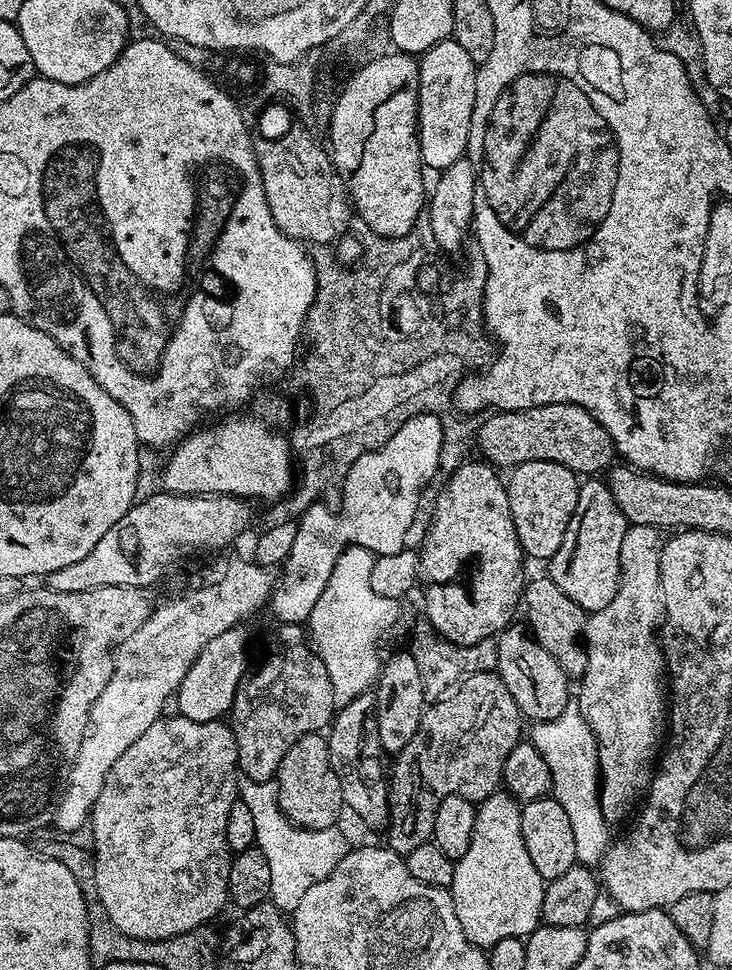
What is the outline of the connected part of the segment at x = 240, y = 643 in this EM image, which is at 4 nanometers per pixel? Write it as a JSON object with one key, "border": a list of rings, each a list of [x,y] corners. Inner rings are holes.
{"border":[[[237,626],[218,634],[211,642],[202,646],[202,654],[194,658],[194,666],[186,670],[180,689],[176,692],[180,715],[194,722],[210,722],[227,717],[232,711],[234,694],[249,671],[247,627]]]}

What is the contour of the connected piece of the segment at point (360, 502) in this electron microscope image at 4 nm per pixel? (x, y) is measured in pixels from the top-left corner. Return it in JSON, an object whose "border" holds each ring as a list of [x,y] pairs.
{"border":[[[426,413],[412,416],[398,431],[382,445],[379,451],[362,454],[352,466],[345,480],[344,497],[338,509],[340,515],[340,532],[348,539],[349,545],[359,545],[361,548],[370,549],[376,556],[386,554],[398,554],[405,548],[408,531],[416,520],[416,511],[420,508],[420,491],[424,483],[432,476],[432,471],[437,471],[440,462],[441,433],[439,431],[428,432],[430,416]]]}

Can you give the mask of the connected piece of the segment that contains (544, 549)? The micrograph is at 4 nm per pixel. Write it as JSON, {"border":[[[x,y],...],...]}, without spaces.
{"border":[[[526,462],[511,469],[507,477],[506,487],[510,498],[510,514],[514,518],[516,537],[525,557],[541,562],[551,560],[564,544],[566,530],[570,526],[570,518],[578,506],[578,490],[581,481],[577,473],[566,466],[558,466],[554,462]]]}

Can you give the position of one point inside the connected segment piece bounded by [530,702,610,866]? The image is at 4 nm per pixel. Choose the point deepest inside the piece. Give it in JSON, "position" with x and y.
{"position":[567,742]}

